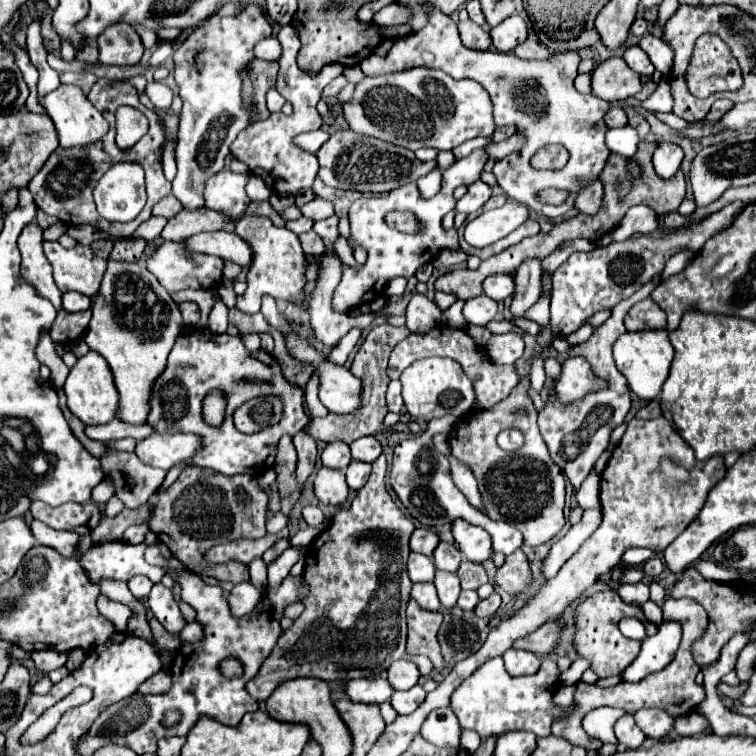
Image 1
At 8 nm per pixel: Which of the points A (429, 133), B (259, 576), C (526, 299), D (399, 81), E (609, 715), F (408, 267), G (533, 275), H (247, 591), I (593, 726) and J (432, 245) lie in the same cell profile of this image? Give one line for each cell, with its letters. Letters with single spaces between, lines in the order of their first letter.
A D
B
C G
E I
F J
H

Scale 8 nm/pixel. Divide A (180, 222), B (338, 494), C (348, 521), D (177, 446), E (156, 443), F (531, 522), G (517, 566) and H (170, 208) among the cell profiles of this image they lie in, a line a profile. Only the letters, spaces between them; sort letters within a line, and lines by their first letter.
A
B
C
D E
F
G
H

